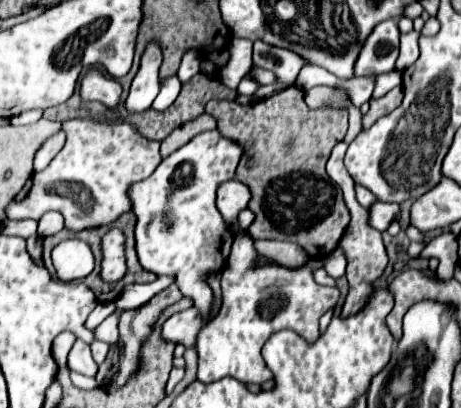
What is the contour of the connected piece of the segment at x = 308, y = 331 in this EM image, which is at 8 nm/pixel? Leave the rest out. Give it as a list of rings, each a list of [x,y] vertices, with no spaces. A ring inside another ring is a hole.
[[[248,233],[236,235],[232,251],[222,269],[222,307],[218,315],[202,327],[196,341],[198,351],[198,381],[212,383],[214,379],[234,377],[242,383],[262,385],[272,379],[272,371],[266,367],[260,349],[268,337],[282,329],[292,329],[306,341],[320,337],[320,315],[338,303],[338,289],[318,285],[312,277],[312,269],[320,267],[318,261],[308,261],[300,269],[288,269],[282,265],[254,267],[258,253],[252,247]],[[270,301],[270,307],[262,309],[262,303]]]

